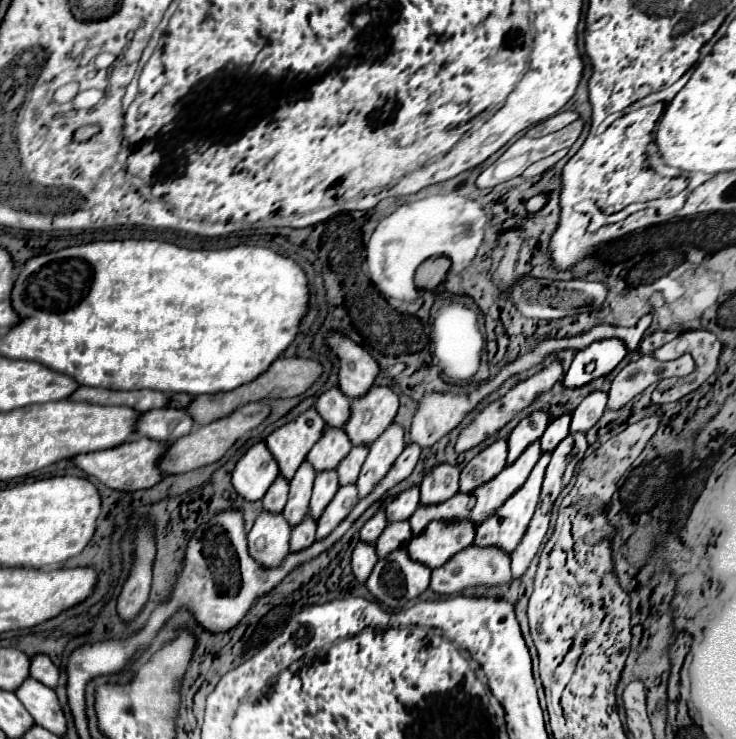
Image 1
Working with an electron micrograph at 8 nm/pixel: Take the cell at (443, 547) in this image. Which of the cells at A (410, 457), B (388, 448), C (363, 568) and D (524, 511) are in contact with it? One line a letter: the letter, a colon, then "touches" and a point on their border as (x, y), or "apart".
A: apart
B: apart
C: apart
D: touches (475, 534)

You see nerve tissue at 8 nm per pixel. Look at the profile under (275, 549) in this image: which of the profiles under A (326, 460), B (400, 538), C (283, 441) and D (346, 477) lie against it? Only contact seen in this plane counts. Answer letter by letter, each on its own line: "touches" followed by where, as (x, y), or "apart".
A: apart
B: apart
C: apart
D: apart

